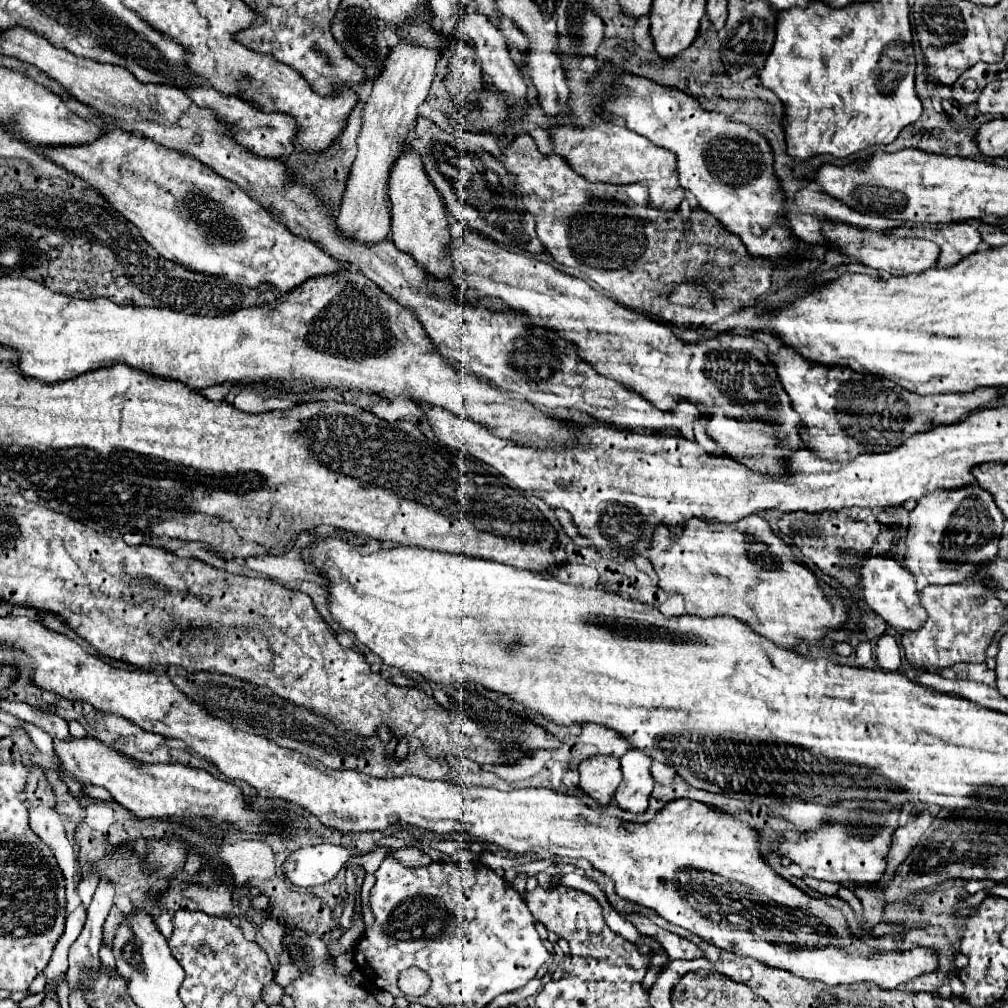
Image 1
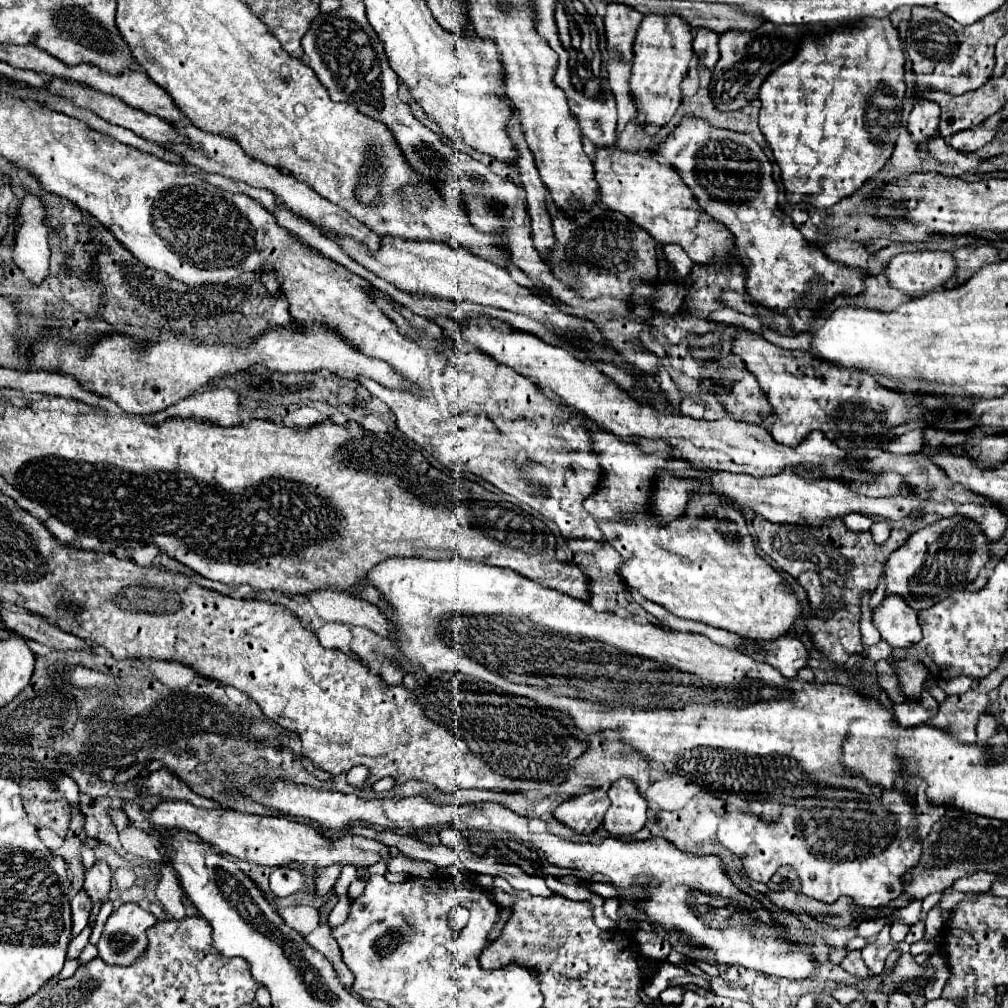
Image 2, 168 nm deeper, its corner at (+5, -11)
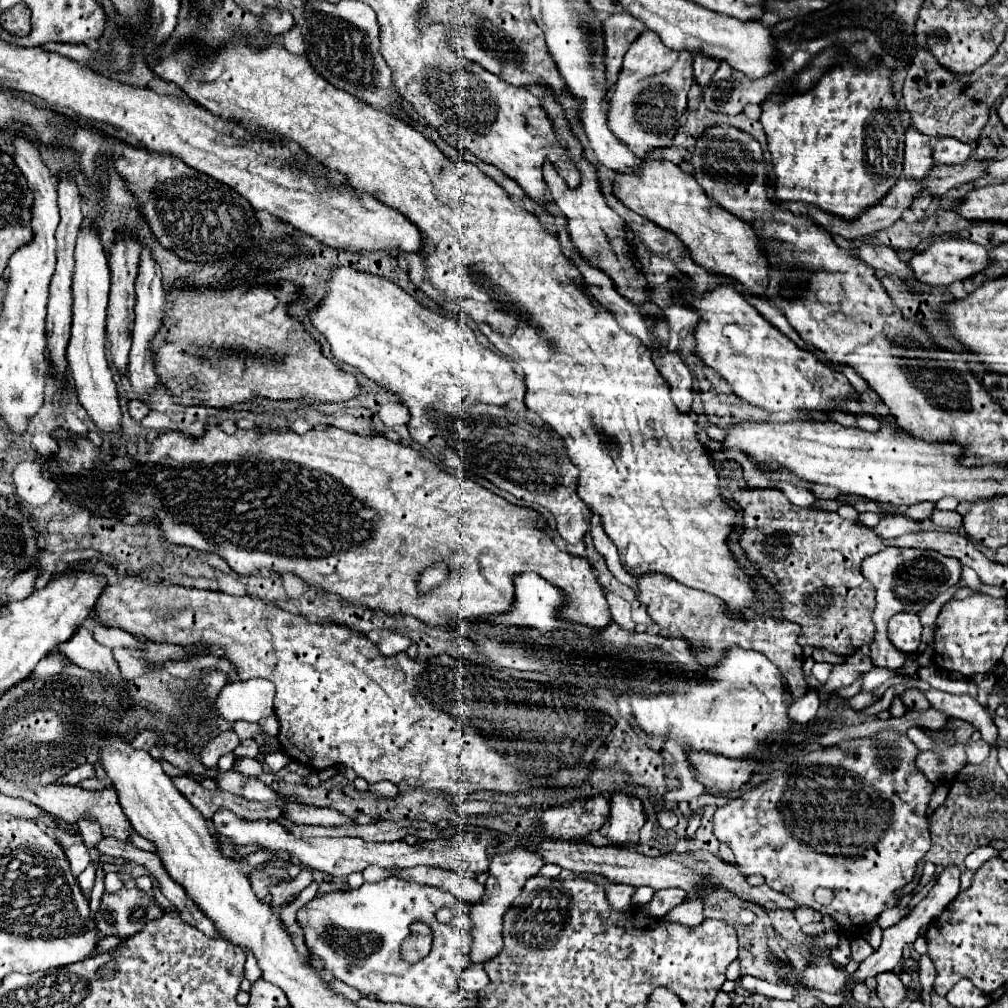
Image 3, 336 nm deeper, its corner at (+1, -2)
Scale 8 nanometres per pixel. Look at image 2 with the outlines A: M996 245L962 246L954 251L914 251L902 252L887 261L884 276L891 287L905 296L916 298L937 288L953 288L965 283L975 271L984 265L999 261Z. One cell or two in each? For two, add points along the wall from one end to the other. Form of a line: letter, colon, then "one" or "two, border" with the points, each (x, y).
A: two, border (952, 252), (951, 257), (954, 262), (954, 271), (942, 283), (942, 286)

